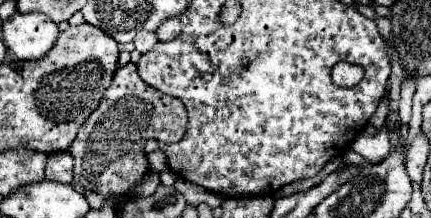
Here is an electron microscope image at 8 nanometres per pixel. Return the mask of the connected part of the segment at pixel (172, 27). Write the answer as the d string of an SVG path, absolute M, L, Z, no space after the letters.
M170 17L162 21L162 25L156 29L156 37L160 41L172 41L180 33L180 17Z

